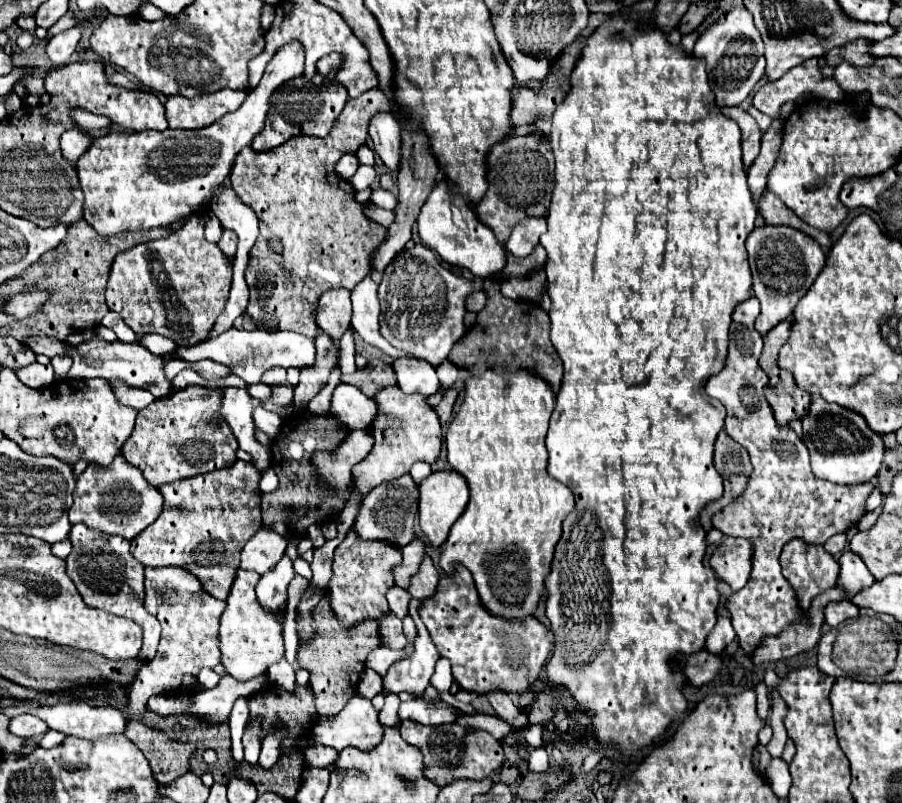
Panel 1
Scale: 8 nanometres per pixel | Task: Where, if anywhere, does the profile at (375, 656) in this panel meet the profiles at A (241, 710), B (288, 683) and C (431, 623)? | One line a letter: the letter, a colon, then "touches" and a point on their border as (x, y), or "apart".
A: apart
B: apart
C: apart

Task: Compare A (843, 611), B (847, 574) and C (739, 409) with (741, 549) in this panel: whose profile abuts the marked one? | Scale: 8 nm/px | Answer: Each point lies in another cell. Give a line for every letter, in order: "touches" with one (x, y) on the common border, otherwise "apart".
A: apart
B: apart
C: touches (751, 560)

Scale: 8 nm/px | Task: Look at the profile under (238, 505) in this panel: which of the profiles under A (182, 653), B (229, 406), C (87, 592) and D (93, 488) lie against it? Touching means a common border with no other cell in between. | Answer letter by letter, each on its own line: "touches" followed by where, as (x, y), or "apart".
A: touches (188, 572)
B: touches (255, 466)
C: touches (134, 556)
D: touches (156, 517)

